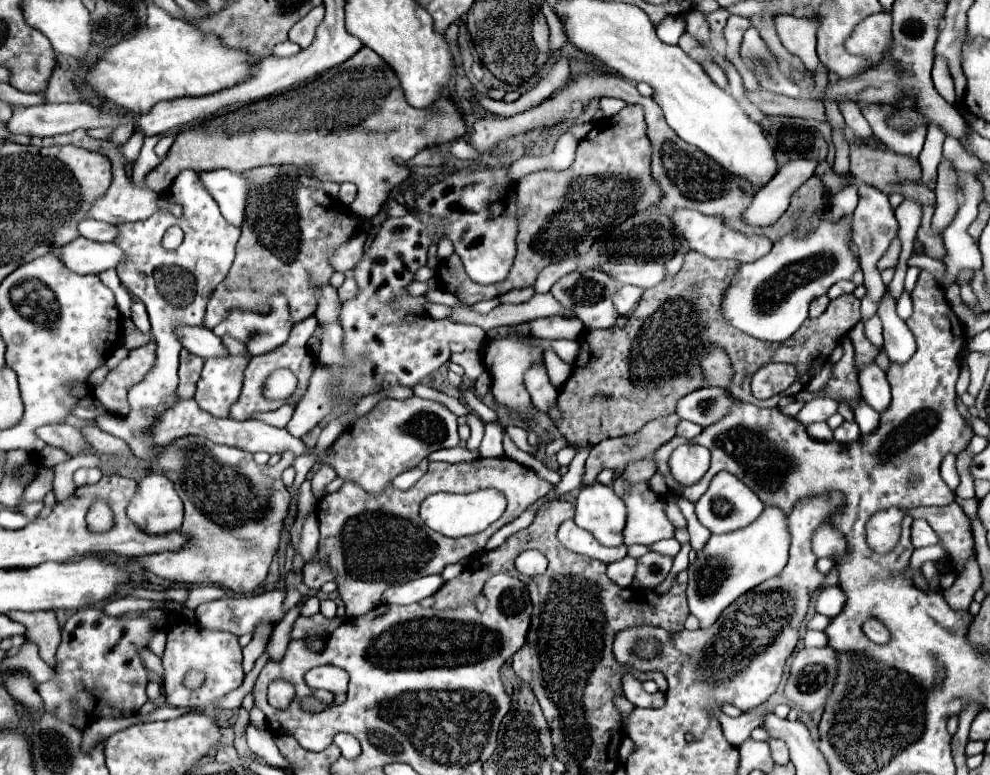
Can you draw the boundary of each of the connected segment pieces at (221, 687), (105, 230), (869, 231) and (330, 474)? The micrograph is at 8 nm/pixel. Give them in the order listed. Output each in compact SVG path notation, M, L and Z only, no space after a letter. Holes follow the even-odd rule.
M178 622L168 630L168 642L162 656L164 674L164 694L170 706L190 706L196 712L212 712L212 700L222 698L224 694L238 688L244 680L242 672L242 648L238 638L228 632L210 632L202 626L190 622ZM188 670L200 670L206 674L206 682L198 690L186 690L182 680ZM200 706L200 708L198 708Z
M84 220L78 224L78 230L84 238L94 240L94 242L112 242L114 238L118 238L118 228L106 222L98 222L98 220Z
M858 184L858 194L860 194L860 200L858 200L858 206L852 218L852 240L856 240L856 248L860 254L860 266L864 270L864 286L868 288L868 294L862 298L862 322L866 322L876 314L878 300L882 296L882 278L880 278L880 272L876 270L876 262L888 250L890 242L898 236L898 222L894 218L894 210L890 208L888 196L882 194L878 188Z
M322 466L322 468L314 474L314 478L312 478L312 492L314 492L316 502L326 494L326 486L328 486L334 478L336 478L336 472L334 472L332 468L328 468L328 466Z

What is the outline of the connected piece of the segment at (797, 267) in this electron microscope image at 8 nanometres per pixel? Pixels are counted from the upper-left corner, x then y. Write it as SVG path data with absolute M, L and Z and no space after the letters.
M824 218L808 238L800 240L788 234L758 262L742 264L722 296L722 314L736 330L752 338L784 342L806 320L810 302L826 294L834 282L850 280L856 268L858 260L850 248L850 224L844 218L836 224Z

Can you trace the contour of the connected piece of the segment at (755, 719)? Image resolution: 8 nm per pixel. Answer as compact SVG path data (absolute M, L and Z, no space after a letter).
M760 710L744 712L740 716L736 716L736 718L730 718L722 711L716 712L715 715L722 722L724 736L732 746L740 746L744 740L750 738L750 732L764 722L764 712L760 712Z

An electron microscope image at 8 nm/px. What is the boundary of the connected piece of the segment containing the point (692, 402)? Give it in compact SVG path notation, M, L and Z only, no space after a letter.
M700 388L678 400L676 414L682 420L690 420L706 428L718 422L730 410L730 402L732 400L726 398L720 388Z

